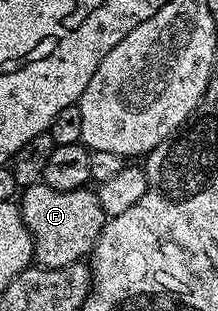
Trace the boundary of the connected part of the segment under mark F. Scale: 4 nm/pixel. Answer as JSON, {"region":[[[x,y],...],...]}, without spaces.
{"region":[[[40,180],[32,186],[22,187],[17,205],[24,223],[32,236],[34,261],[56,270],[74,262],[83,262],[97,244],[108,217],[99,207],[99,196],[94,189],[57,192]]]}

